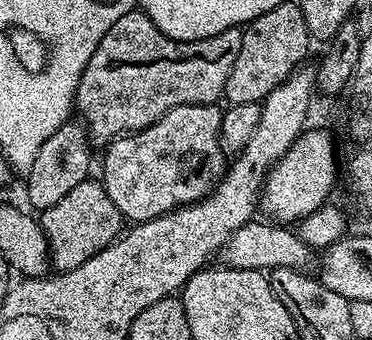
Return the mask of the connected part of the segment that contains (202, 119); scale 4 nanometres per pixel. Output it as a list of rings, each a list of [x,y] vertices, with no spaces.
[[[210,104],[171,108],[155,124],[136,134],[114,138],[104,147],[105,167],[99,181],[122,219],[136,224],[158,218],[206,198],[217,187],[227,169],[227,155],[221,148],[223,110],[219,107]]]

